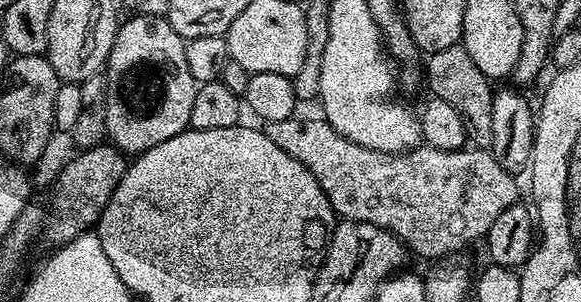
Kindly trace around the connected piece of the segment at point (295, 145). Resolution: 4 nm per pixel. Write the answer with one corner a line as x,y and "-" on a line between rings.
292,116
285,120
268,122
265,132
281,152
289,152
321,184
329,204
340,219
349,222
373,224
382,230
389,230
412,255
420,254
430,260
442,260
460,253
462,246
486,239
493,220
505,212
505,208
520,201
516,175
500,164
494,153
487,148
464,148
442,150
420,144
405,154
386,154
353,144
337,128
327,123
326,118
299,118

